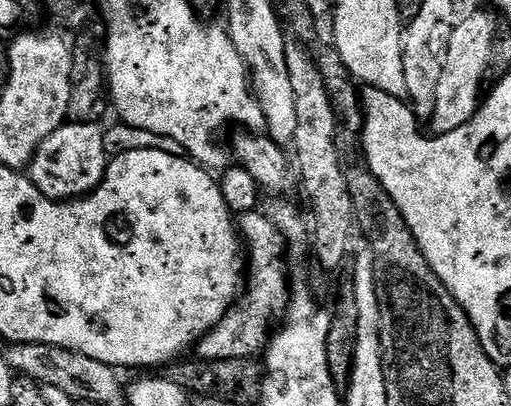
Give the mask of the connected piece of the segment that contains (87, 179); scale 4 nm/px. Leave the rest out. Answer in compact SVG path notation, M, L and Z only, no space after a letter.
M67 122L58 128L48 139L46 139L36 150L36 154L30 159L28 175L30 181L40 190L42 196L50 200L77 200L80 196L87 196L94 192L102 184L103 176L109 164L110 157L104 150L104 130L97 124L76 124Z

